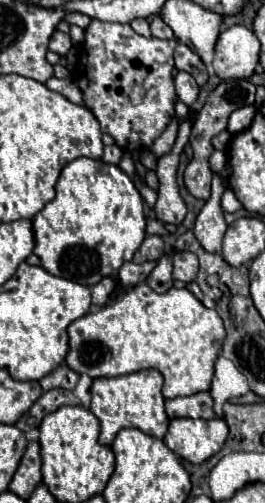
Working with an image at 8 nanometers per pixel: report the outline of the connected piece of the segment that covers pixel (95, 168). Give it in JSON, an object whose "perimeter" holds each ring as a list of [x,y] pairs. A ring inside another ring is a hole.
{"perimeter":[[[78,157],[62,169],[56,197],[32,217],[32,231],[34,253],[48,273],[92,287],[130,261],[144,241],[144,201],[120,167]]]}

